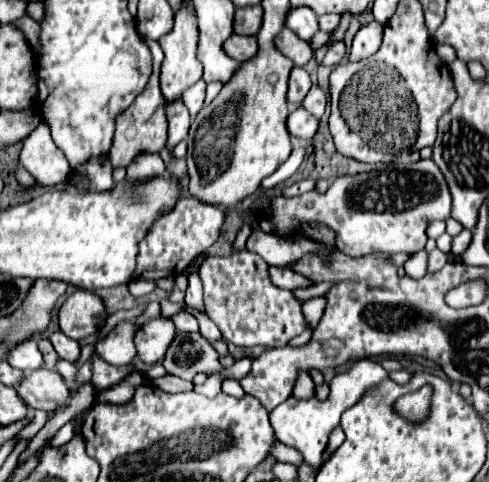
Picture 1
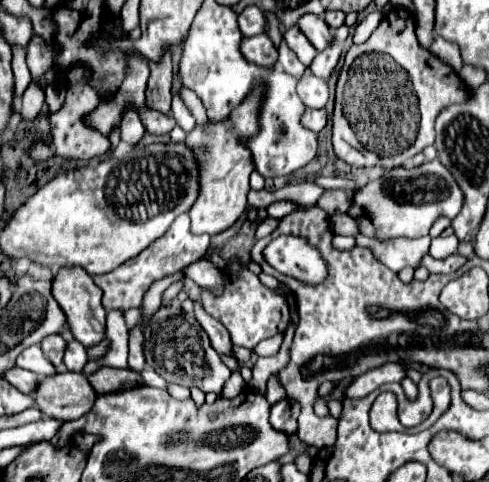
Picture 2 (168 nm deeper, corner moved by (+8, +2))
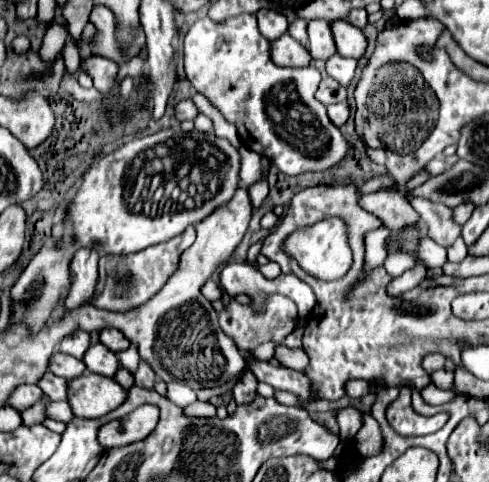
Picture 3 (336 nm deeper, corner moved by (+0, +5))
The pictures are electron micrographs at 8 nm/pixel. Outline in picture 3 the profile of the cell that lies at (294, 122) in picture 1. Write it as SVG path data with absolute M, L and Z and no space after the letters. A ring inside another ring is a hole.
M342 101L342 103L334 103L334 105L328 105L328 117L332 119L332 123L334 123L336 127L342 125L342 123L348 119L348 111L350 111L350 107L348 107L346 101Z

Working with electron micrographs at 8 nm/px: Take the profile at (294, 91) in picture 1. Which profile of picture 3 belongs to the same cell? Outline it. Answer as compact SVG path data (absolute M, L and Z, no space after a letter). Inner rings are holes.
M296 19L296 21L288 27L288 35L294 37L302 47L308 47L308 35L306 35L306 21L304 21L304 19Z

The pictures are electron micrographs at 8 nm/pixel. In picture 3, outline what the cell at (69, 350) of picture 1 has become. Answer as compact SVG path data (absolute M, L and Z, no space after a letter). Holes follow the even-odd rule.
M100 343L90 345L82 361L92 373L106 375L106 377L112 377L116 373L116 369L118 369L116 355L110 349L106 349L104 345L100 345Z

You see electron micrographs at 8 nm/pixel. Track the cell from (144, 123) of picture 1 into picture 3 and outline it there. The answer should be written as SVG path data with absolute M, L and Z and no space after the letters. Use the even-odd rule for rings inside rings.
M186 99L186 101L180 101L176 105L176 111L174 113L176 113L176 119L178 121L192 121L198 115L198 109L194 107L192 99Z

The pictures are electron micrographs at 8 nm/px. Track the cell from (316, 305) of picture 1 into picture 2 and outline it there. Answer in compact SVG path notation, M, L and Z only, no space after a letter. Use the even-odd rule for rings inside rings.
M294 312L292 320L290 320L290 326L284 332L284 344L282 344L280 352L276 356L272 356L272 358L258 358L256 360L256 364L252 368L252 382L248 384L250 390L254 390L258 394L264 394L270 374L280 372L288 364L288 360L290 360L290 344L292 344L292 338L294 338L296 324L298 324L298 314Z

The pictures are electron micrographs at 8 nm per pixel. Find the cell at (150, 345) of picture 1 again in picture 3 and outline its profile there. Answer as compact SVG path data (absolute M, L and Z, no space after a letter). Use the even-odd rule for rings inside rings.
M140 359L140 365L138 365L136 373L134 373L134 379L136 379L136 385L152 389L152 385L156 381L156 373L152 371L152 367L144 359Z

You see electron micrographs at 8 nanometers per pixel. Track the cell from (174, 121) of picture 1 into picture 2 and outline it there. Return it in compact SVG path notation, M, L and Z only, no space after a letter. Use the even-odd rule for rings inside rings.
M164 52L164 60L150 62L146 102L150 104L152 110L170 114L170 84L172 84L172 60L170 52Z

